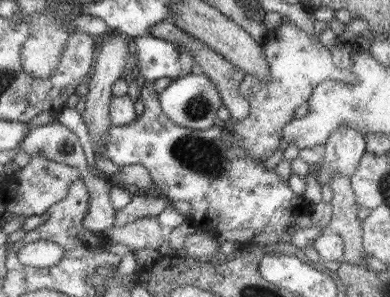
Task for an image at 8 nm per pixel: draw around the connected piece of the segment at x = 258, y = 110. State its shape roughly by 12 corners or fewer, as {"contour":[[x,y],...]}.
{"contour":[[297,25],[270,32],[269,78],[239,87],[248,117],[230,122],[234,141],[266,160],[280,132],[327,79],[332,53]]}

